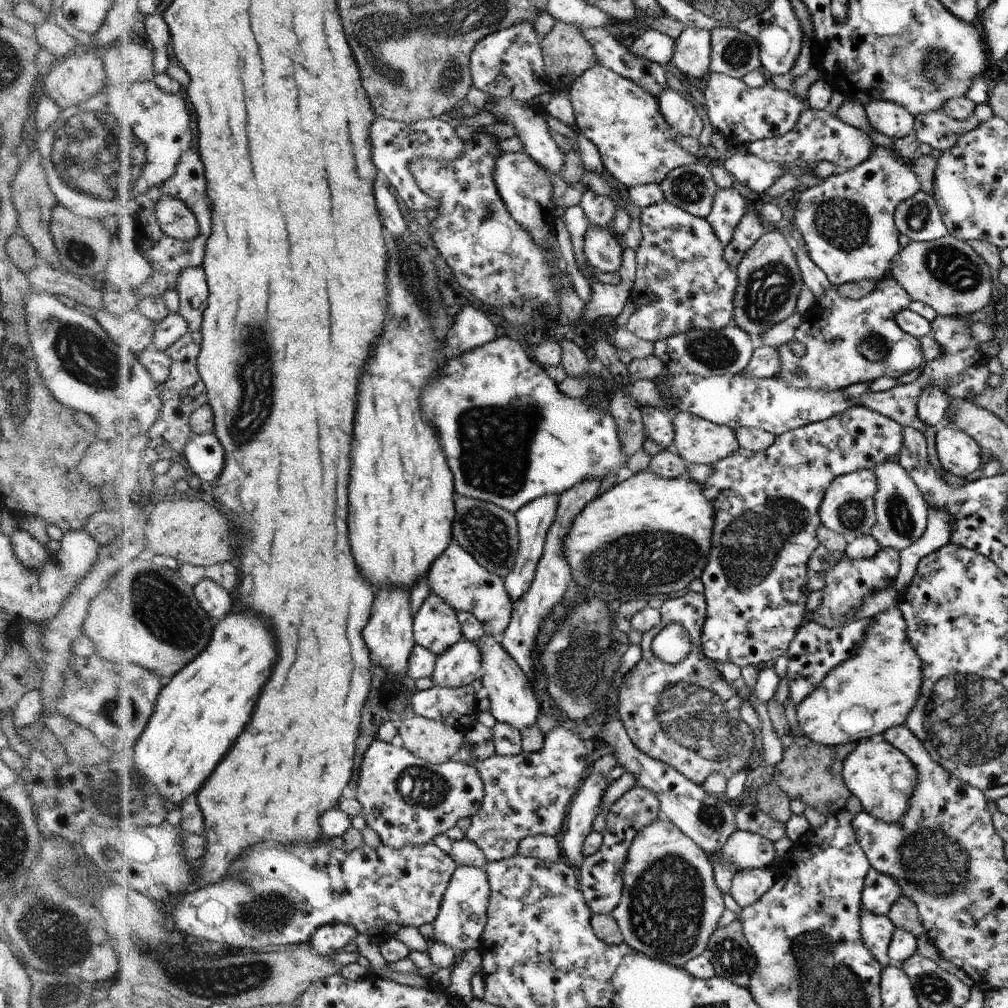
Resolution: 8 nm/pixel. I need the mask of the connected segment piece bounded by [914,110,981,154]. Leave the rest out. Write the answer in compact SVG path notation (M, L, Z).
M937 110L936 114L924 114L924 118L915 117L914 134L921 143L930 144L938 154L953 147L956 136L976 129L980 123L976 116L959 121Z

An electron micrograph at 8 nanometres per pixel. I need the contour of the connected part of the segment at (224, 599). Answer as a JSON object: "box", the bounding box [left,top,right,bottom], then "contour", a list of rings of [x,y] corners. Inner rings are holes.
{"box":[195,579,234,620],"contour":[[[204,579],[195,586],[195,591],[201,605],[206,609],[208,614],[215,620],[228,616],[234,608],[234,598],[228,590],[224,590],[220,584],[212,579]]]}

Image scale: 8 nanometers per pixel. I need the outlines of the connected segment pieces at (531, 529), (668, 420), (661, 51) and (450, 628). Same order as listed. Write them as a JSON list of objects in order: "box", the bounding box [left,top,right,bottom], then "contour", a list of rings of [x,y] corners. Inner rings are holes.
[{"box":[504,494,559,603],"contour":[[[545,494],[535,498],[528,505],[524,505],[514,515],[517,520],[517,529],[519,534],[519,553],[515,560],[514,568],[509,576],[504,579],[507,582],[507,593],[514,603],[523,597],[523,594],[531,588],[536,567],[539,565],[540,557],[543,555],[545,538],[548,534],[548,529],[555,522],[556,511],[559,505],[559,496],[557,494]]]},{"box":[641,405,675,448],"contour":[[[647,405],[646,408],[642,407],[641,419],[647,438],[664,448],[672,444],[675,435],[672,415]]]},{"box":[628,29,675,64],"contour":[[[647,29],[644,34],[635,38],[628,47],[635,56],[639,56],[656,64],[668,64],[671,61],[675,40],[654,29]]]},{"box":[415,592,463,656],"contour":[[[430,592],[415,614],[415,639],[437,656],[446,652],[463,640],[457,611]]]}]

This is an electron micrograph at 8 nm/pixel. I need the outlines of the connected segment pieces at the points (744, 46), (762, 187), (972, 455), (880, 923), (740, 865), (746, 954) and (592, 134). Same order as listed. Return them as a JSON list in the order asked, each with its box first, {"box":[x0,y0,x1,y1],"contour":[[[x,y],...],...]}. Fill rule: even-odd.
[{"box":[709,26,762,79],"contour":[[[730,26],[711,30],[710,54],[709,70],[712,73],[742,79],[748,73],[762,69],[755,38]]]},{"box":[724,153,782,194],"contour":[[[736,153],[725,160],[724,167],[740,184],[750,188],[756,194],[767,191],[782,174],[782,163],[765,161],[750,153]]]},{"box":[935,423,982,478],"contour":[[[946,423],[938,426],[935,447],[941,466],[954,476],[966,478],[980,468],[982,448],[975,438],[956,426]]]},{"box":[860,909,896,967],"contour":[[[862,909],[860,920],[863,943],[871,950],[872,956],[883,967],[894,964],[889,957],[891,938],[896,929],[892,919],[888,915],[877,915],[868,909]]]},{"box":[711,828,777,871],"contour":[[[739,828],[730,836],[727,842],[723,844],[723,847],[715,850],[711,856],[716,861],[723,861],[731,865],[736,871],[772,867],[777,858],[774,843],[771,840],[748,831],[740,830]]]},{"box":[707,919,757,987],"contour":[[[739,919],[717,928],[711,934],[707,949],[712,952],[710,962],[716,977],[730,979],[741,987],[750,986],[757,960]]]},{"box":[569,65,697,189],"contour":[[[594,65],[574,81],[569,90],[569,99],[574,109],[575,125],[596,145],[606,174],[622,182],[628,189],[648,183],[660,184],[671,170],[697,161],[696,156],[686,152],[674,141],[676,132],[660,114],[659,99],[604,65]]]}]

